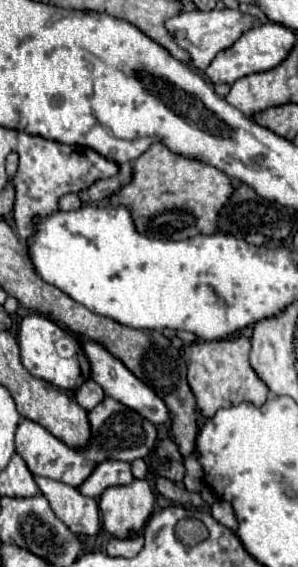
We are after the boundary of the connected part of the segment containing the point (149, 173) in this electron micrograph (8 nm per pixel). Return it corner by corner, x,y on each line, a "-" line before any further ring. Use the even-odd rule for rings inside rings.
152,143
132,165
132,181
112,193
108,203
132,207
132,221
140,235
152,239
188,239
216,229
220,207
232,195
230,179
212,165
174,155
162,143

